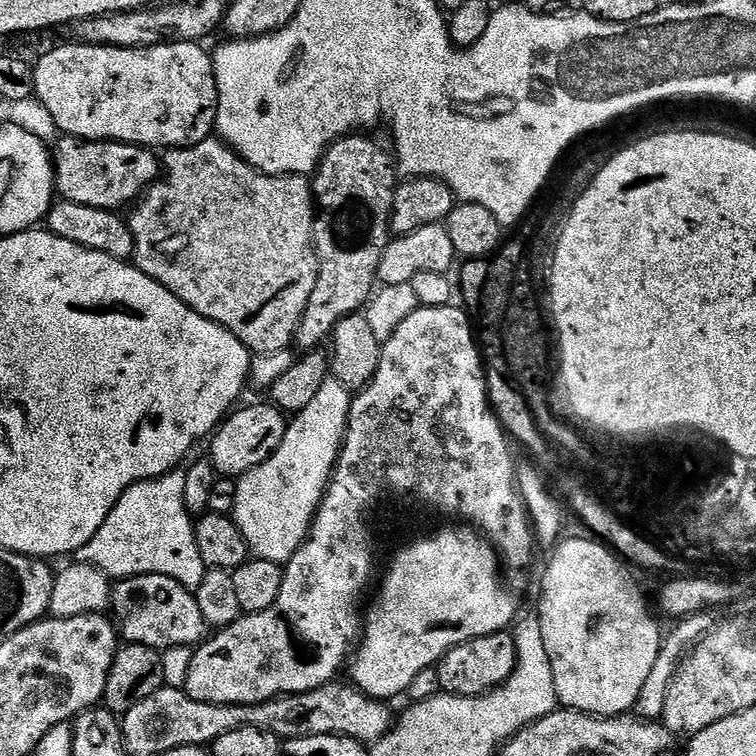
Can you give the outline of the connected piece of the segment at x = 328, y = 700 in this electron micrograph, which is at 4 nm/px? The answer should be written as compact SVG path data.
M324 685L314 691L300 692L298 695L283 697L285 739L300 736L341 735L359 740L363 744L374 744L385 735L394 724L389 705L373 700L354 686L338 688L338 685Z

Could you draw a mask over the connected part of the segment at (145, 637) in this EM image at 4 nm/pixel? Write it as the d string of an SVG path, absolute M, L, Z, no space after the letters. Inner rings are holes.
M162 574L117 579L112 589L110 612L118 625L119 635L127 643L157 650L191 649L199 645L210 632L208 623L202 618L202 610L198 610L195 595L174 578Z

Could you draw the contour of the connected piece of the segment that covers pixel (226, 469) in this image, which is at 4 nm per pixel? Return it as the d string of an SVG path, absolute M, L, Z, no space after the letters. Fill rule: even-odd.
M271 402L248 404L245 408L239 408L237 407L217 427L210 440L212 443L212 453L210 453L212 465L215 466L217 473L224 478L239 478L252 472L258 466L262 466L276 453L278 446L282 446L282 438L290 423L289 417Z

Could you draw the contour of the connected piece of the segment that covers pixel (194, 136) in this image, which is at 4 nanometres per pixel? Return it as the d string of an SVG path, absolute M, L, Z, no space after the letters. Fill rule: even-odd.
M73 42L74 44L64 44L61 48L56 48L53 52L48 52L40 61L35 61L34 71L36 73L36 90L34 93L35 99L41 100L44 103L46 111L52 115L52 120L61 128L61 133L69 136L75 136L78 140L86 140L89 142L115 142L117 144L139 144L149 150L171 150L173 148L190 148L194 144L201 144L202 141L209 139L213 135L214 129L216 128L216 105L218 103L218 97L216 95L216 69L214 67L214 60L211 55L208 56L203 52L201 45L196 42L168 42L172 44L156 44L160 42L152 42L147 46L137 46L135 48L114 48L111 46L105 46L102 44L85 44L83 42Z

